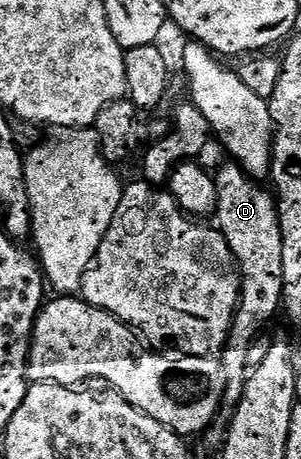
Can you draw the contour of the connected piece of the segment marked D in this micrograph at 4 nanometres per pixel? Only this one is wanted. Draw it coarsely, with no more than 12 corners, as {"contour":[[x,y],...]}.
{"contour":[[233,161],[216,171],[216,226],[242,274],[220,352],[242,400],[250,344],[282,306],[275,196]]}

